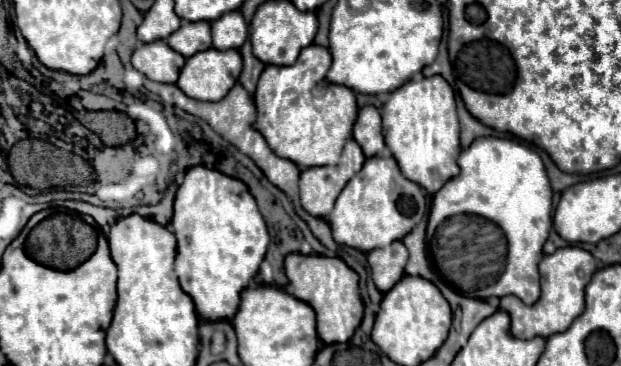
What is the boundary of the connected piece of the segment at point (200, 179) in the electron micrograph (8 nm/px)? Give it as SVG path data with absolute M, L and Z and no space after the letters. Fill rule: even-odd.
M204 164L188 168L174 198L170 226L178 242L174 268L182 290L194 300L202 318L232 320L238 312L240 290L256 276L270 242L266 222L248 186Z

